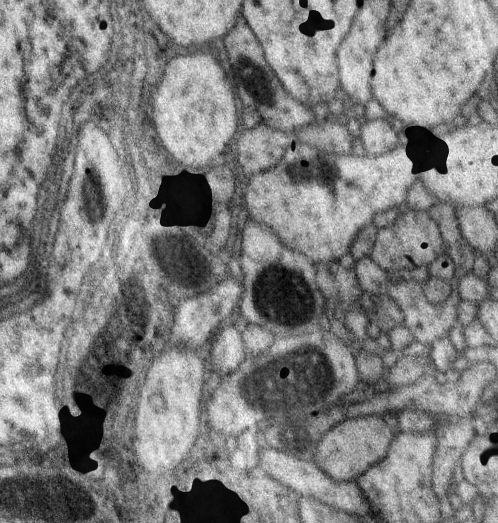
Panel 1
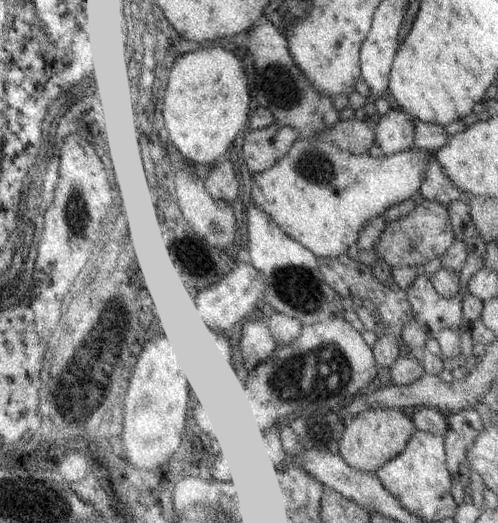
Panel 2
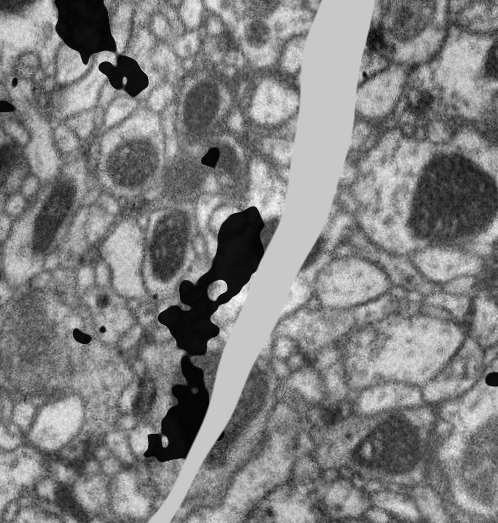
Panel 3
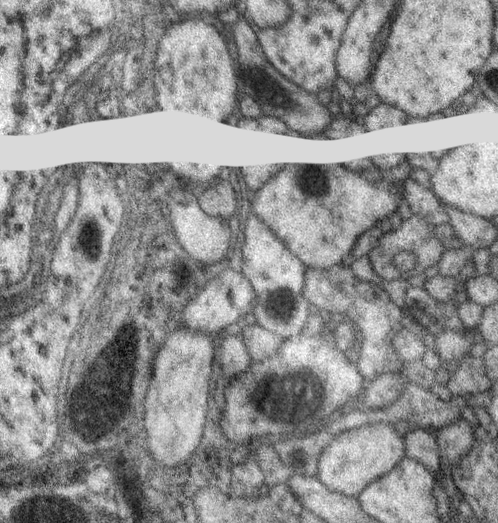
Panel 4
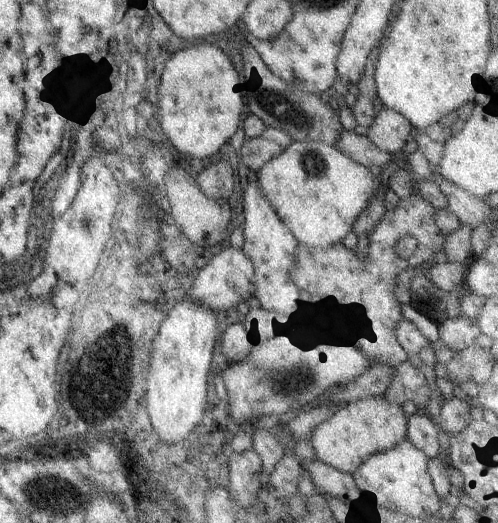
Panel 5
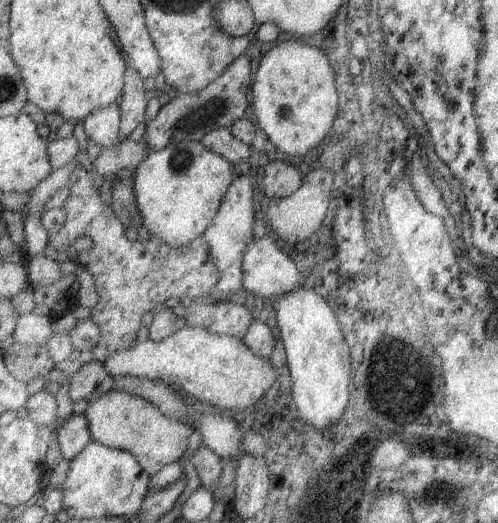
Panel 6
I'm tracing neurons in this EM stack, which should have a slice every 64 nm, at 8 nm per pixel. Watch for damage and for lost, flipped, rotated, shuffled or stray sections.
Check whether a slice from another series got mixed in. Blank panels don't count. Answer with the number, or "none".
3

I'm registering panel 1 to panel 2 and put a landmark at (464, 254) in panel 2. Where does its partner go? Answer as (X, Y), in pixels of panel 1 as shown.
(453, 257)

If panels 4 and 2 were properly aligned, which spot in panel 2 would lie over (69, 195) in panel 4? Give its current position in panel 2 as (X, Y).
(51, 181)

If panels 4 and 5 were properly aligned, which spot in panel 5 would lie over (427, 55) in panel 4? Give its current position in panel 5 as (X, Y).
(428, 62)

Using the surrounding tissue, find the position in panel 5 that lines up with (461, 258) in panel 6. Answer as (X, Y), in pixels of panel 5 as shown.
(36, 258)

